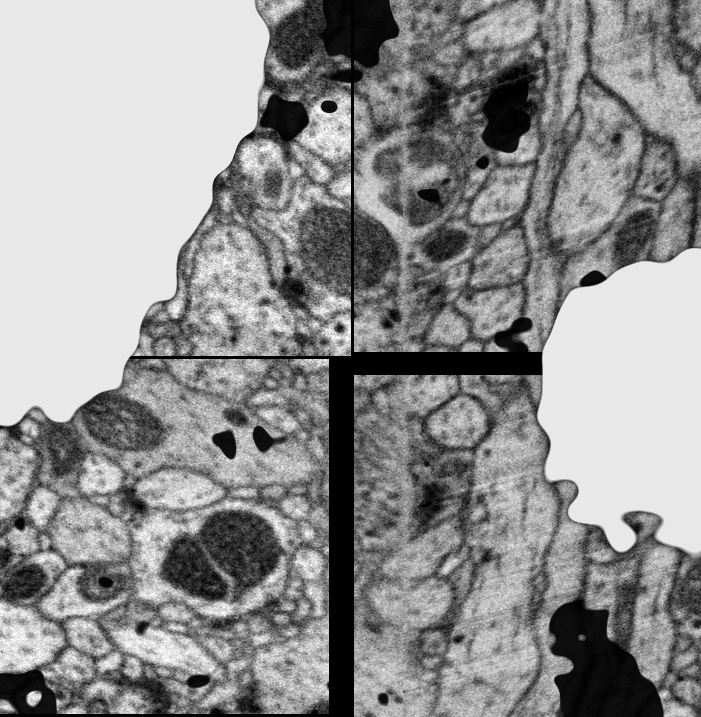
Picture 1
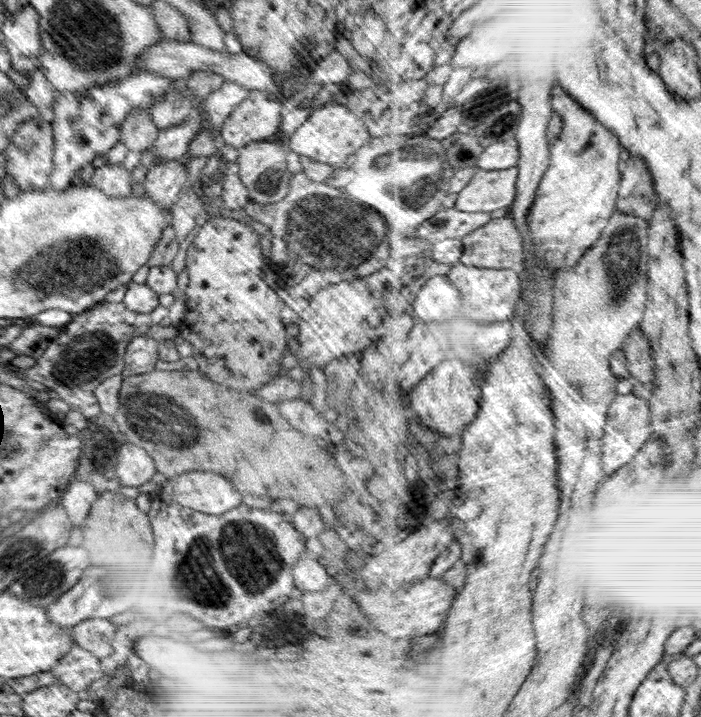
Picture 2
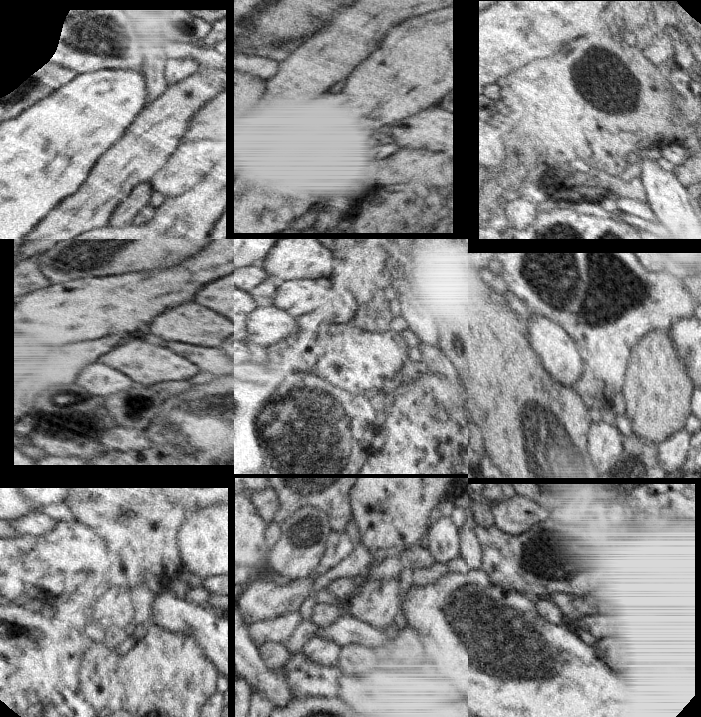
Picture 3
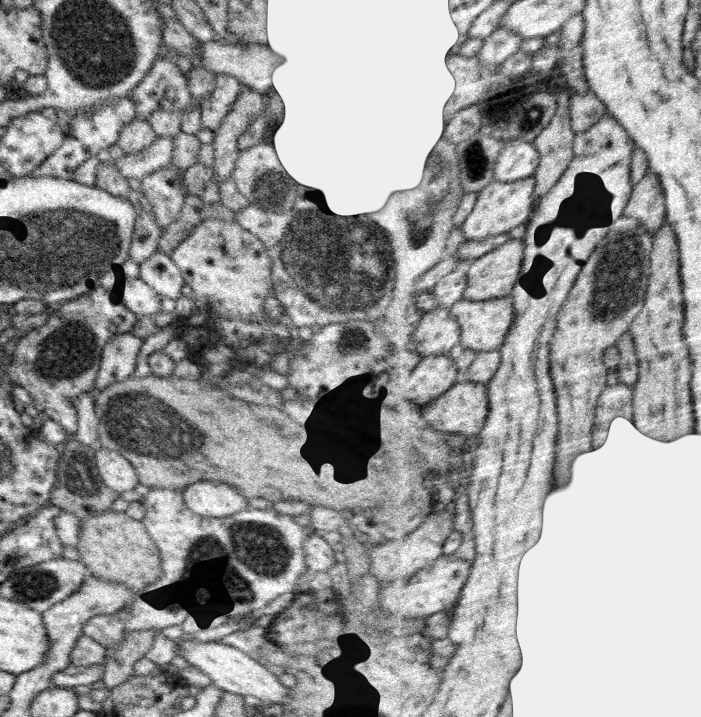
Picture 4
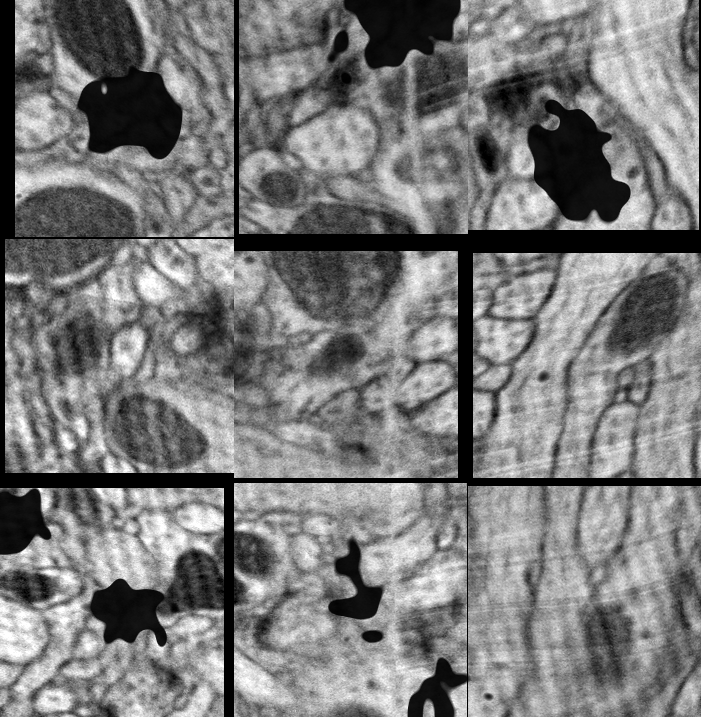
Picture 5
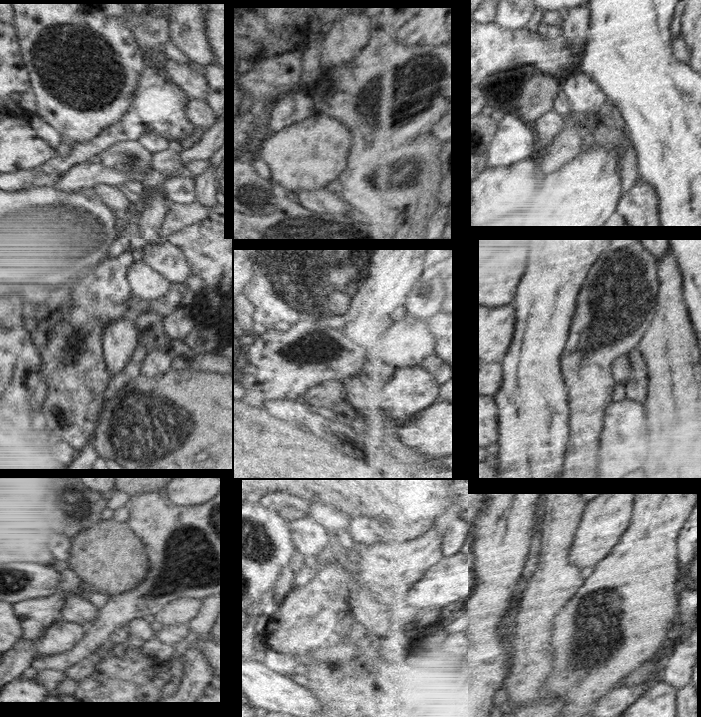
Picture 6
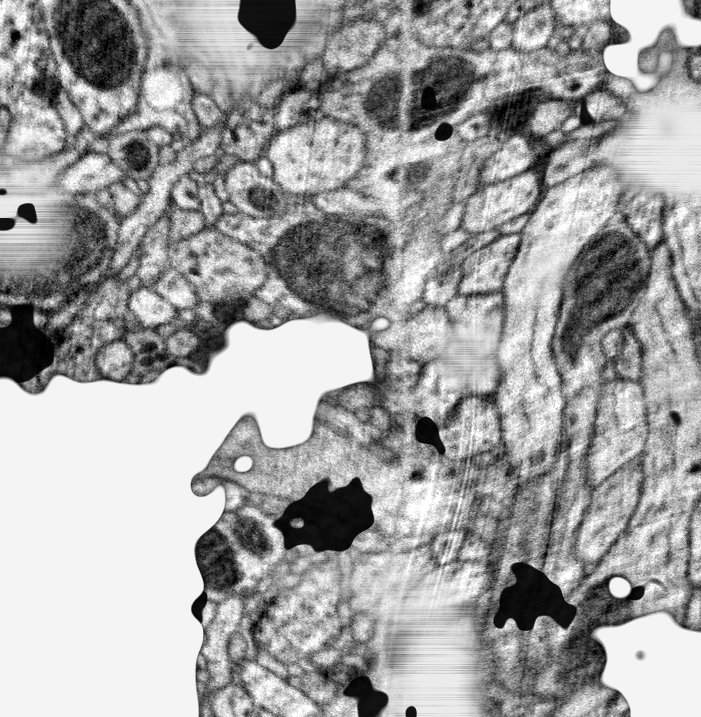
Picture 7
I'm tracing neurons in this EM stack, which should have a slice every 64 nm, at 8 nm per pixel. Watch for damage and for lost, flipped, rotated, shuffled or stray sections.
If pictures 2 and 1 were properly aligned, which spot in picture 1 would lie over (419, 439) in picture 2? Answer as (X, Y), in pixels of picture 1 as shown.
(434, 454)

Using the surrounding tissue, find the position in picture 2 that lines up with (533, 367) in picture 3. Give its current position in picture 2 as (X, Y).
(216, 468)

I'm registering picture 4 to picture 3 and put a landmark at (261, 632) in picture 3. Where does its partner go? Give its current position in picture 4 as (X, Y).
(224, 88)

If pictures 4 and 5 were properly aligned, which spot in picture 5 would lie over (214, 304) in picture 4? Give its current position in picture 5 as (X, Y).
(220, 291)

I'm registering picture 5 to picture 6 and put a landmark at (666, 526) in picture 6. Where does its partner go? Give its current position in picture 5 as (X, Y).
(664, 524)

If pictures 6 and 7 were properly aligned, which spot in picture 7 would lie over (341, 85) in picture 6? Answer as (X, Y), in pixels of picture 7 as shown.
(353, 86)

